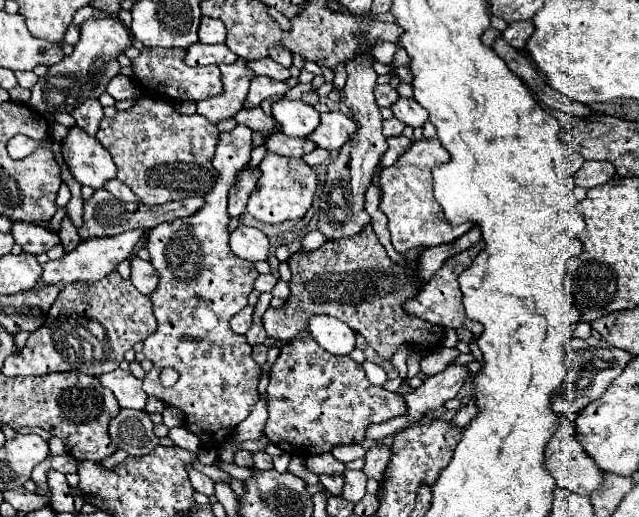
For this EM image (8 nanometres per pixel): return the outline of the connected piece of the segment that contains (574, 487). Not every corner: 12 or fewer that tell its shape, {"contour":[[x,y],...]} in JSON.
{"contour":[[562,417],[546,445],[546,469],[558,487],[590,497],[604,473]]}

